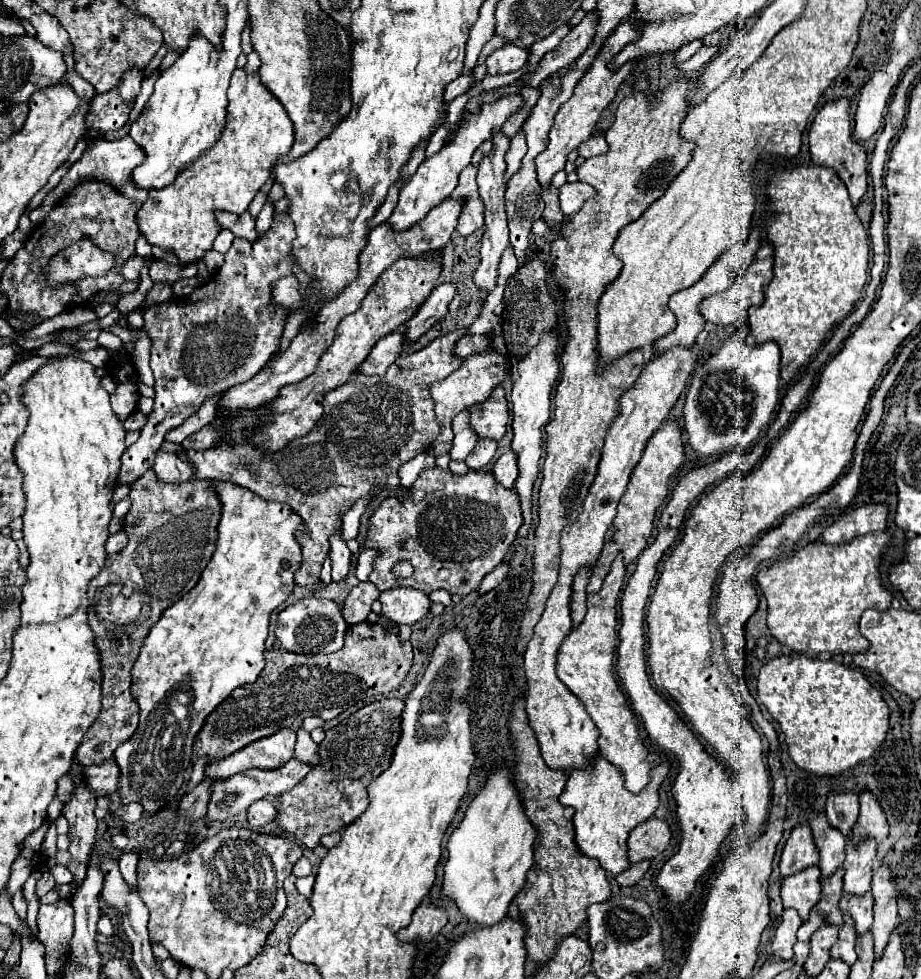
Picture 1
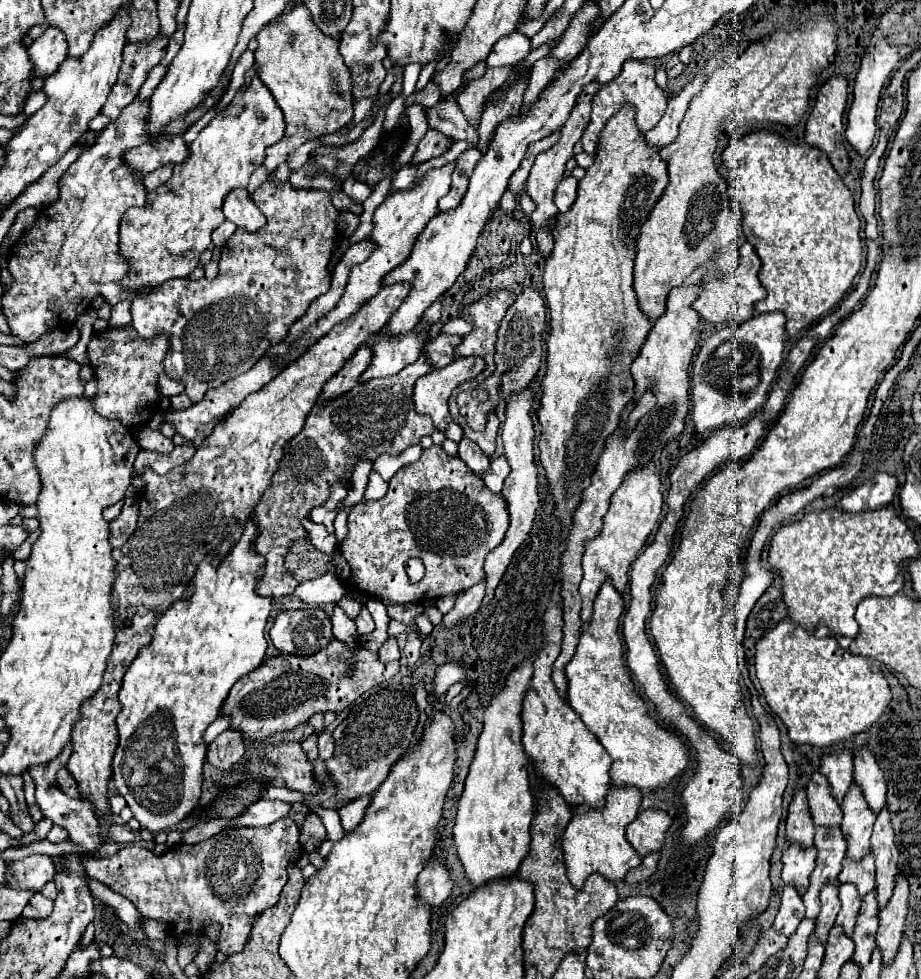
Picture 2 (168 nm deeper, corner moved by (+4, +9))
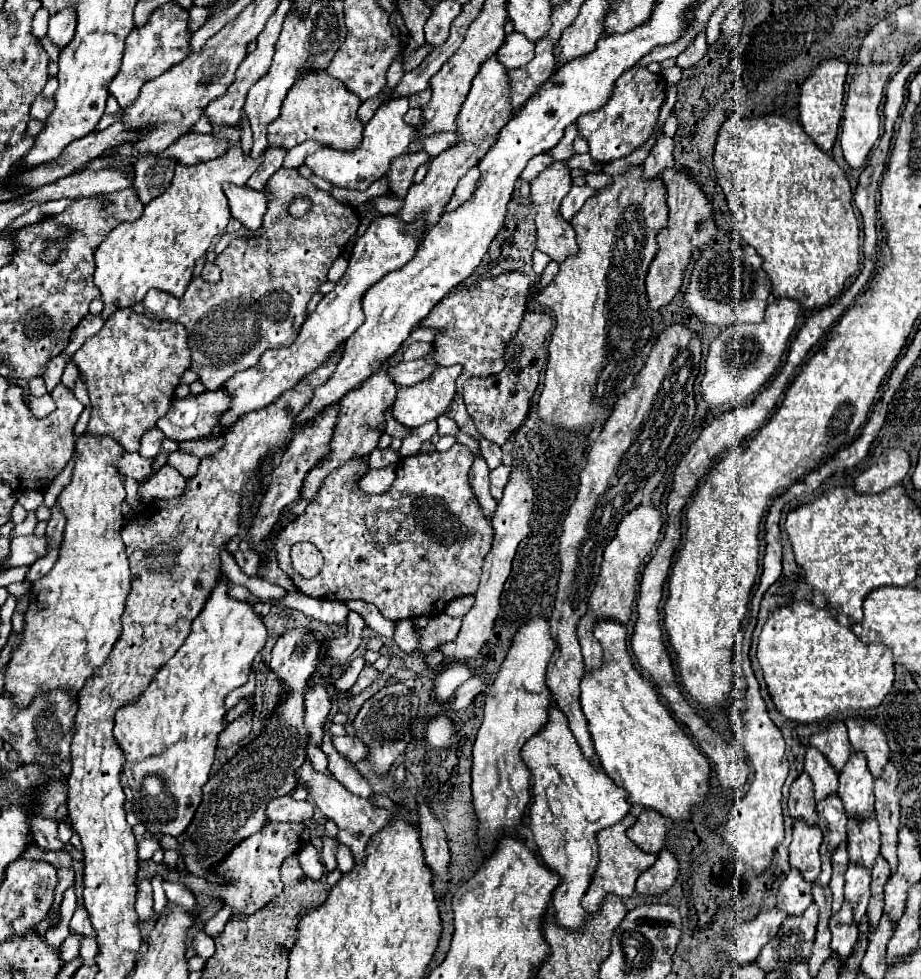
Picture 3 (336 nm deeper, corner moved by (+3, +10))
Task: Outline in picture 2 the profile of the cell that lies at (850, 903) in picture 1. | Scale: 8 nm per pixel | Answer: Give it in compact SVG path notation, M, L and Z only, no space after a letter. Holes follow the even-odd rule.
M872 854L866 856L860 862L852 862L852 860L844 860L844 868L838 874L840 884L854 884L860 892L860 898L864 898L868 892L874 890L876 880L874 880L874 858Z

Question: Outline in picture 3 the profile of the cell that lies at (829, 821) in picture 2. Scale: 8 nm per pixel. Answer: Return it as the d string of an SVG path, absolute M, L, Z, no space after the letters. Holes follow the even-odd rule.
M809 747L805 753L805 773L811 775L815 785L815 801L825 799L831 793L837 793L837 769L831 767L831 763L821 757L821 751L815 751L815 747Z

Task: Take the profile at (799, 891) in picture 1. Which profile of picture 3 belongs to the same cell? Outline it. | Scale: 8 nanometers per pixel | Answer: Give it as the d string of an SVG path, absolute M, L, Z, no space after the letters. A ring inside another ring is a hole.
M803 819L793 823L793 841L789 845L789 863L799 869L807 881L815 881L821 871L821 829L817 825L809 825Z

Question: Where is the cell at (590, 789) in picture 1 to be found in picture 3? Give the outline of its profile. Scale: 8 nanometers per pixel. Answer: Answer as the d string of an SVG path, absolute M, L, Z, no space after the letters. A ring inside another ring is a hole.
M627 815L623 821L619 821L617 825L609 827L609 829L603 829L597 833L597 841L599 841L599 865L597 865L597 871L593 875L593 881L589 885L589 891L585 893L583 897L583 909L589 913L589 915L595 915L601 911L603 907L603 899L613 893L613 895L619 895L621 899L627 899L631 895L635 895L635 881L637 877L647 871L653 863L655 863L655 857L653 853L645 853L641 851L633 841L629 841L629 837L625 835L625 831L635 823L635 817Z

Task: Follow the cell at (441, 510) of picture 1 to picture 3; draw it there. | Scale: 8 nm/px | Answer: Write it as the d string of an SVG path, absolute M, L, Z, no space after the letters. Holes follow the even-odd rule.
M455 443L445 453L435 451L401 457L395 467L395 481L385 493L379 495L367 495L359 489L359 481L367 471L363 459L345 463L345 467L339 467L333 471L333 475L323 479L321 491L317 491L317 495L311 499L305 513L279 531L273 547L279 567L291 577L299 591L315 599L341 603L349 599L361 599L373 603L381 615L391 621L403 621L421 615L433 617L443 613L449 601L477 593L483 559L493 541L491 521L483 517L481 507L471 493L471 459L473 453L461 443ZM297 541L313 543L325 559L319 575L313 579L301 577L291 565L289 553Z

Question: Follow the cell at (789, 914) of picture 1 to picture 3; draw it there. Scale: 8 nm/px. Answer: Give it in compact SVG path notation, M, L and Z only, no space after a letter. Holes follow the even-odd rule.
M791 869L779 887L777 907L789 915L801 915L811 903L811 883L805 881L797 869Z

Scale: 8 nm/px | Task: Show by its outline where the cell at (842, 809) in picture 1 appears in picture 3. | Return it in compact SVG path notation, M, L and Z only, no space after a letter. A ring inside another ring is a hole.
M833 721L827 729L811 735L811 745L815 745L837 771L843 769L851 755L851 743L847 739L847 727L843 721Z

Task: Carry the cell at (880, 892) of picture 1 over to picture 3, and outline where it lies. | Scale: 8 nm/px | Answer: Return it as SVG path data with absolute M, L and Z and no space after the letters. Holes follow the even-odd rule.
M889 759L885 771L875 779L875 817L881 831L881 855L889 861L891 871L897 869L897 827L899 827L899 775Z

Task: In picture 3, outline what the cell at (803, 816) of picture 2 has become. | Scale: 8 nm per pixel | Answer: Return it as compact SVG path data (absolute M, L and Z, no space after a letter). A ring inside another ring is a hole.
M801 773L789 789L789 813L793 819L805 819L807 823L817 823L817 803L813 799L813 781L807 773Z

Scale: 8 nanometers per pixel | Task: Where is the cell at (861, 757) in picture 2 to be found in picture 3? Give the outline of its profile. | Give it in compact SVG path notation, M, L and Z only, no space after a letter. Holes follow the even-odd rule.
M847 715L843 721L849 729L853 749L865 753L873 777L879 777L889 759L889 745L883 729L861 715Z

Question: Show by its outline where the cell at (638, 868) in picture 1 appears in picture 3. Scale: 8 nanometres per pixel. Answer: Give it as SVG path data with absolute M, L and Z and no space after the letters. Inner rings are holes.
M663 849L657 855L657 861L653 867L649 867L641 877L637 879L637 893L643 897L659 897L661 893L669 891L675 885L675 879L679 875L677 859L671 851Z

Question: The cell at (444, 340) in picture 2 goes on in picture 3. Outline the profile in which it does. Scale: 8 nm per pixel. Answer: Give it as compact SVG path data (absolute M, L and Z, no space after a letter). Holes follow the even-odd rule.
M433 353L427 355L425 359L417 359L417 361L399 361L397 365L389 367L389 377L393 379L395 385L403 385L403 387L409 387L409 385L415 385L423 379L427 379L427 375L437 367L435 359L433 359Z

